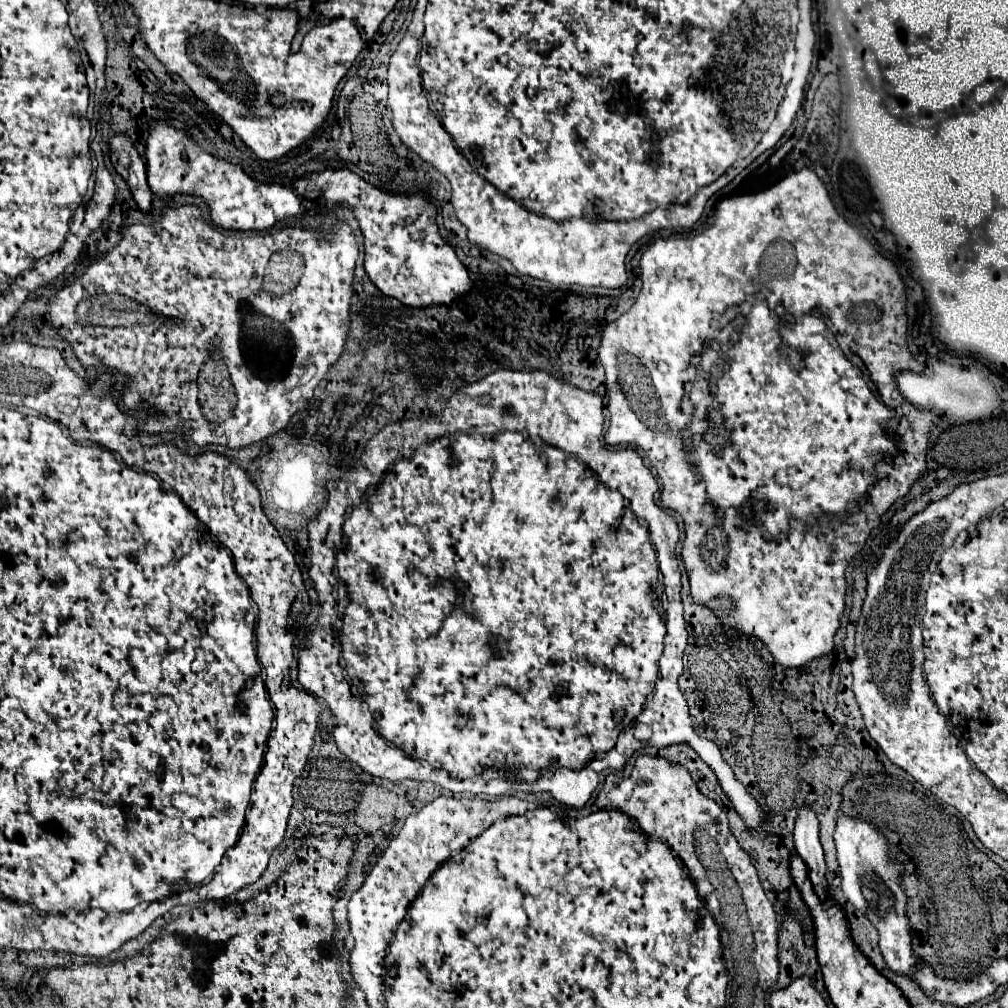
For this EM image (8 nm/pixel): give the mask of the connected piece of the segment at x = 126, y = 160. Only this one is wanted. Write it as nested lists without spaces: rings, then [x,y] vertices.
[[[115,135],[109,139],[109,157],[111,163],[115,165],[115,171],[129,183],[129,189],[133,193],[135,203],[143,213],[151,211],[151,187],[147,185],[147,175],[145,175],[145,161],[133,147],[131,139],[125,135]]]

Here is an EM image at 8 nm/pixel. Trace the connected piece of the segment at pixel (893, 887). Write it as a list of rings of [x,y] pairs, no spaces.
[[[839,815],[837,829],[835,829],[835,845],[837,845],[837,861],[839,861],[839,869],[841,869],[841,877],[843,877],[843,885],[841,885],[843,893],[857,909],[861,909],[867,915],[867,919],[879,931],[879,949],[883,953],[887,967],[899,975],[913,979],[925,993],[929,991],[929,995],[935,995],[943,987],[945,989],[949,987],[949,1003],[961,1007],[961,983],[937,977],[915,955],[909,955],[911,935],[909,935],[907,917],[905,917],[907,897],[899,883],[899,873],[903,869],[901,869],[901,865],[889,863],[889,855],[887,855],[889,851],[887,851],[885,837],[881,837],[881,833],[877,833],[873,829],[873,825],[869,825],[865,821]]]

